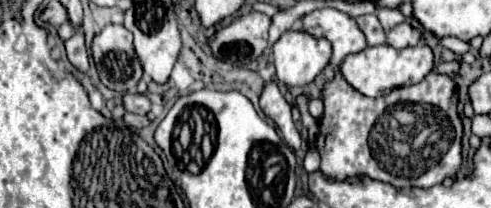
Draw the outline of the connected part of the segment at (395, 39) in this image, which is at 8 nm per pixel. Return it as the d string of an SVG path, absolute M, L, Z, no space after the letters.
M408 21L396 25L390 33L388 33L388 45L402 49L402 47L412 47L418 45L420 41L420 31L416 27L412 27Z

